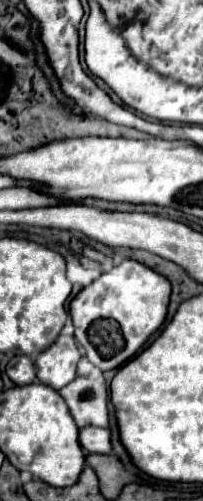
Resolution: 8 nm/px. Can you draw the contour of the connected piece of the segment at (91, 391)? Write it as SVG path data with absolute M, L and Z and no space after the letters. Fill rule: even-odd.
M76 378L60 390L60 396L66 400L70 414L78 428L86 426L110 426L108 416L108 388L104 378Z

